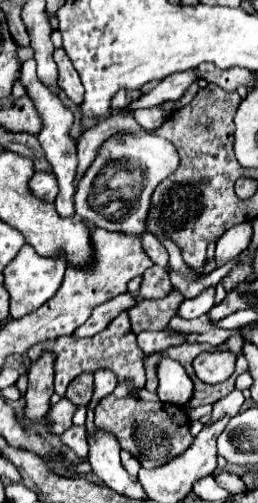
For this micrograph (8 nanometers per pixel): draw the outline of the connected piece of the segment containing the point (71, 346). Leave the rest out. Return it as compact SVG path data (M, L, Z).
M121 312L103 332L95 334L93 338L75 338L75 336L61 336L55 340L45 340L29 348L29 358L39 356L41 350L49 350L57 356L55 360L55 392L65 394L67 384L79 376L81 372L95 372L99 368L109 368L117 374L119 382L131 380L137 388L145 386L145 352L137 346L135 334L131 330L131 322L127 312Z

